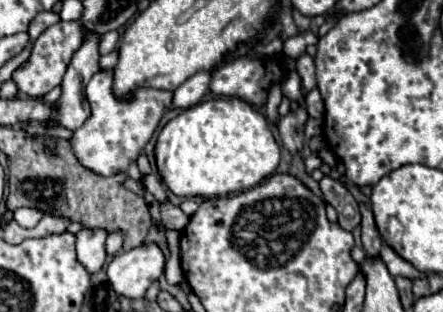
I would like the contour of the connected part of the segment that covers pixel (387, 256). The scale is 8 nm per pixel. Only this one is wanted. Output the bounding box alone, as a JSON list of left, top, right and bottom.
[379,244,427,281]

